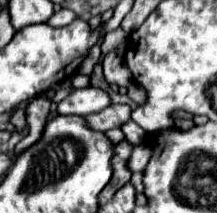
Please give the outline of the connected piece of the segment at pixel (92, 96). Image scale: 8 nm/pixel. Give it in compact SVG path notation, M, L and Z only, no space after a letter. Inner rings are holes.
M97 87L75 89L69 97L59 103L59 115L89 115L109 107L109 95Z

